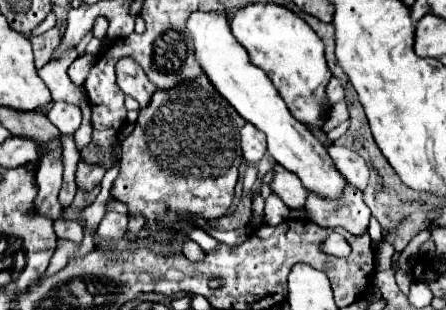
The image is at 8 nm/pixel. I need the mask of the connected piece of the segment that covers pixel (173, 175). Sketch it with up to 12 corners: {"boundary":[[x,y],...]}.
{"boundary":[[205,74],[155,90],[111,198],[219,220],[247,122]]}

